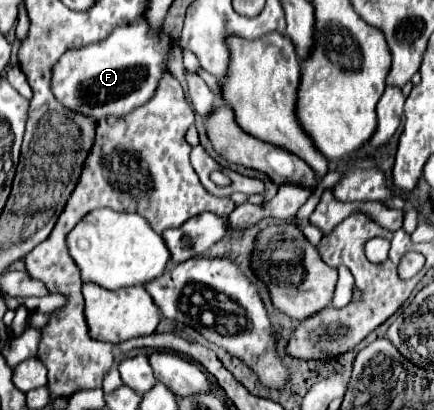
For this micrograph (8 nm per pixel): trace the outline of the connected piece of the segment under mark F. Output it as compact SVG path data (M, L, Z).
M145 21L117 27L99 45L67 51L53 69L51 93L67 109L85 117L123 117L135 107L147 103L161 79L163 63L167 63L169 41L163 31L149 35Z

